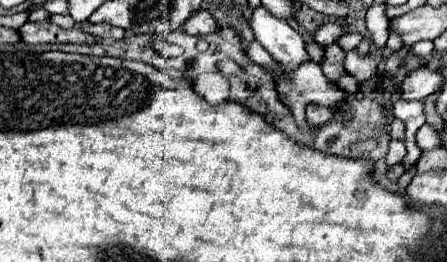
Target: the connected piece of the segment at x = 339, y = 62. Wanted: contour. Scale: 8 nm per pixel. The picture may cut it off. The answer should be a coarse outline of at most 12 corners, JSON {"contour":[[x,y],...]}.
{"contour":[[338,43],[326,47],[320,63],[330,81],[338,81],[344,71],[344,51]]}

